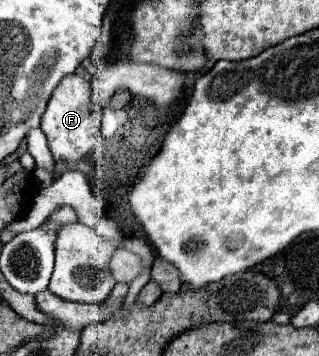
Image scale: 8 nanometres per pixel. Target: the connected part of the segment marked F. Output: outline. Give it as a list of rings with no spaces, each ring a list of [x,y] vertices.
[[[71,74],[61,80],[61,84],[55,88],[55,92],[47,104],[45,114],[41,116],[41,130],[47,136],[49,150],[51,150],[55,162],[83,160],[97,146],[99,124],[101,124],[101,106],[91,100],[89,82],[77,74]]]

